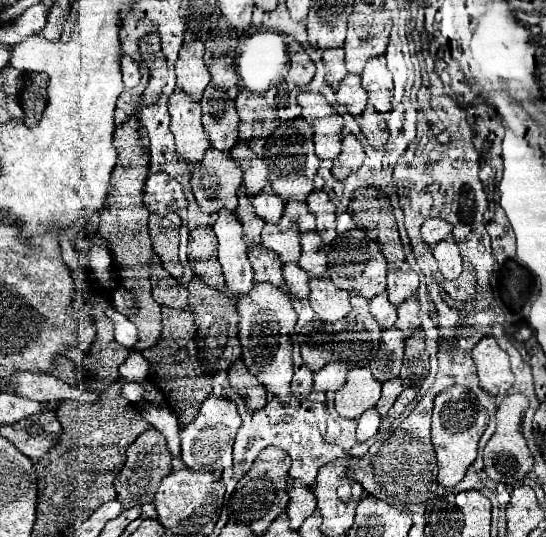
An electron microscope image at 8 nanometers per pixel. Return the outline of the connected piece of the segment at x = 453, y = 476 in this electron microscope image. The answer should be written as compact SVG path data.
M451 386L437 394L435 408L433 408L433 420L431 420L431 440L437 454L437 482L445 488L457 486L467 468L473 464L477 456L477 442L481 434L487 428L489 414L487 410L477 402L477 398L465 388L465 386Z

